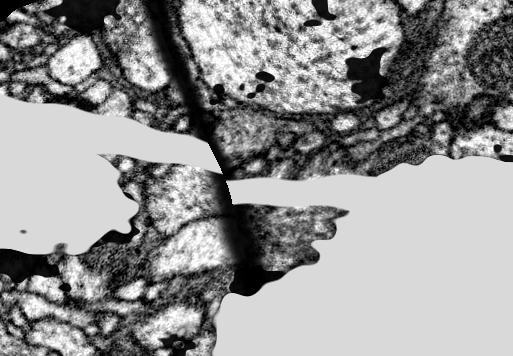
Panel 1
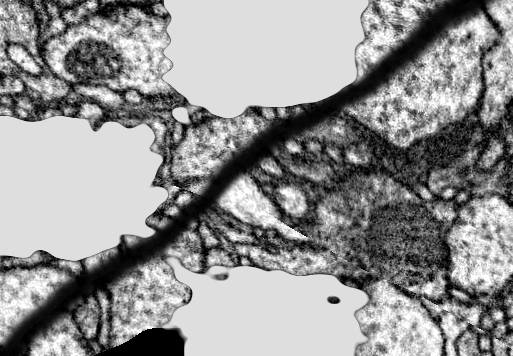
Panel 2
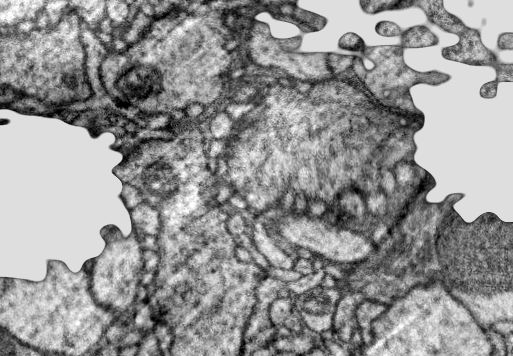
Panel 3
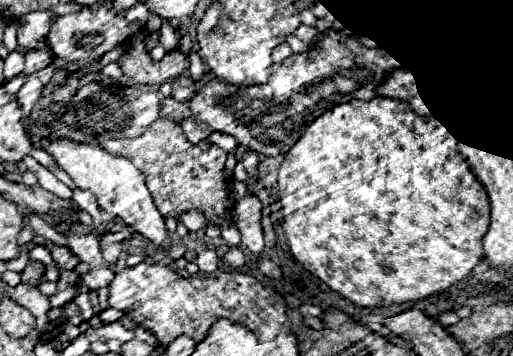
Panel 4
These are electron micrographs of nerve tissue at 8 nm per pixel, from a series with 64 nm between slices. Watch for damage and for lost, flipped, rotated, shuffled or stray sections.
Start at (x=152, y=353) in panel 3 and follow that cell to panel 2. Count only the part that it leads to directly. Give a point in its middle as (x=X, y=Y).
(x=88, y=315)

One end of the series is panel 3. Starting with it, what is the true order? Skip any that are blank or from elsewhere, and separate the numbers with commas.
3, 2, 1, 4

